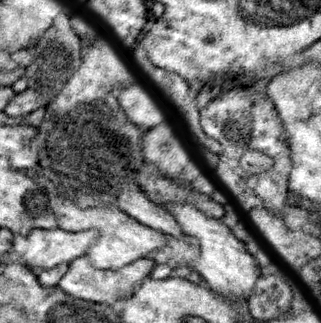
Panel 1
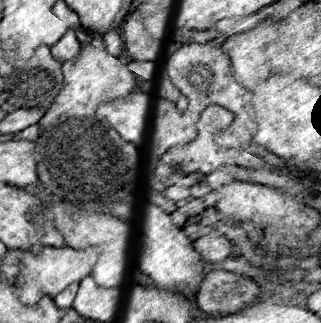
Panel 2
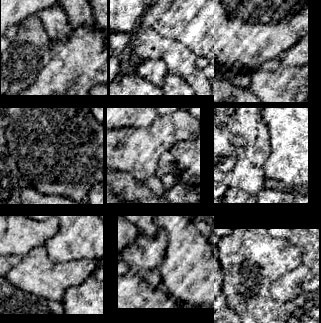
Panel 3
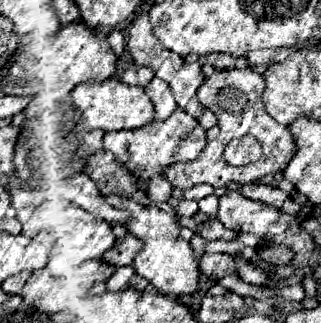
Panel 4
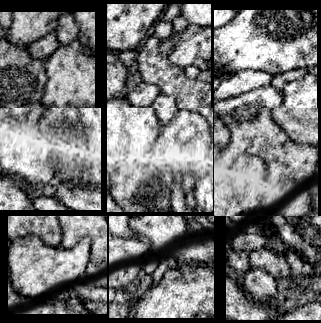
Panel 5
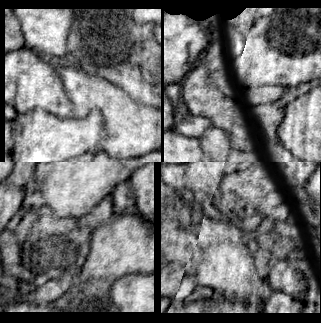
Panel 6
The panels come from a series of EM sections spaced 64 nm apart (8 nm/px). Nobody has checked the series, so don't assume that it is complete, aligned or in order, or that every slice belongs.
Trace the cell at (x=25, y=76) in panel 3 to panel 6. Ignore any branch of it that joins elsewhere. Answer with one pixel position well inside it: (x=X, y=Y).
(x=54, y=248)

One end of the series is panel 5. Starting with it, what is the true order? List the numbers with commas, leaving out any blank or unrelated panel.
5, 6, 4, 2, 1, 3

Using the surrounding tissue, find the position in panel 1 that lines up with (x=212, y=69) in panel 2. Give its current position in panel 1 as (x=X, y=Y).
(x=251, y=115)

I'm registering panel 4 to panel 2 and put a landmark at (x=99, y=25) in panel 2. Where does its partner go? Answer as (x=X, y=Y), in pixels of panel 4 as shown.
(x=105, y=25)

